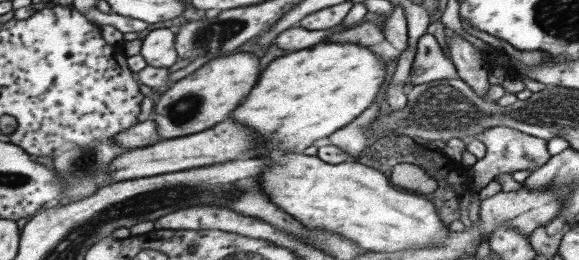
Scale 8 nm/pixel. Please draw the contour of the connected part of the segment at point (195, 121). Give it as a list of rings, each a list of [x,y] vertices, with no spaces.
[[[234,53],[212,59],[199,69],[171,83],[161,90],[149,119],[155,123],[162,140],[204,131],[214,123],[226,119],[234,107],[246,97],[260,73],[258,57],[252,53]]]

